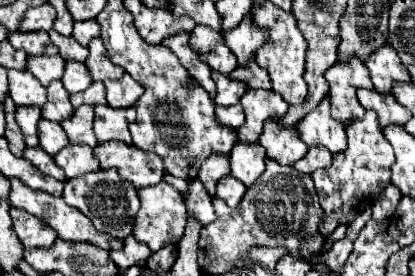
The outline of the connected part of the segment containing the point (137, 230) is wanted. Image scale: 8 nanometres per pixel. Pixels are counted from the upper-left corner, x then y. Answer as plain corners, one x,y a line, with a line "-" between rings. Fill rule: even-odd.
159,182
151,188
141,188
139,200
141,200
141,208
133,222
133,236
139,242
147,244
151,248
151,252
157,252
159,248
177,240
185,232
187,208
185,208
185,202
183,202
183,196
179,190
175,190
173,186
169,186
165,182

